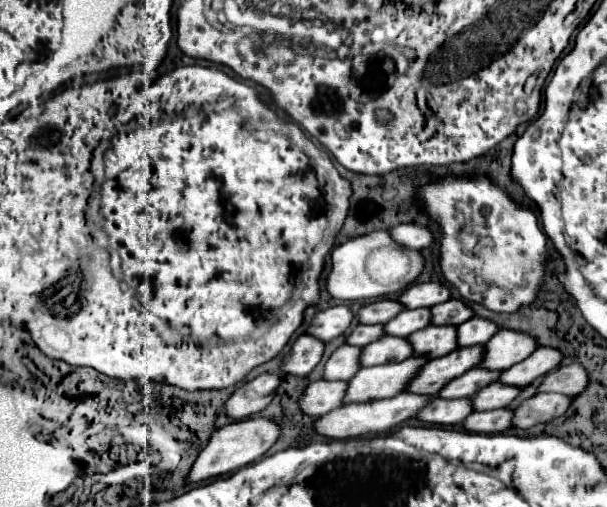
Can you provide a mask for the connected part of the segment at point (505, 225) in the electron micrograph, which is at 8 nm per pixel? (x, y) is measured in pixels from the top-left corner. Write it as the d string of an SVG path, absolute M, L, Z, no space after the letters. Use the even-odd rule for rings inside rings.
M447 177L447 179L439 179L439 181L433 181L433 183L425 185L425 187L421 187L419 197L423 199L427 213L429 213L433 219L439 221L441 231L443 231L443 237L441 237L441 271L443 271L445 279L447 279L451 285L455 285L465 299L483 303L485 307L489 307L489 309L493 309L493 311L509 311L509 313L513 313L515 309L519 309L521 305L531 303L531 301L537 297L539 285L541 285L541 281L543 281L543 261L547 259L547 249L545 249L547 237L545 237L543 229L539 227L535 213L531 213L531 211L527 211L525 207L521 207L521 205L517 205L515 201L511 201L511 199L507 197L507 193L503 193L503 191L501 191L497 185L493 185L487 177L475 177L475 179L473 179L473 177Z

